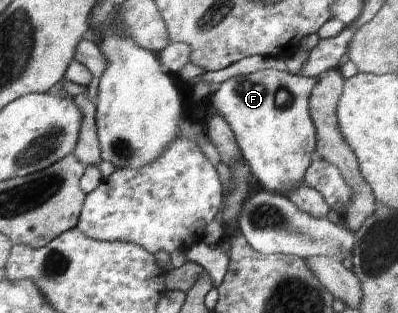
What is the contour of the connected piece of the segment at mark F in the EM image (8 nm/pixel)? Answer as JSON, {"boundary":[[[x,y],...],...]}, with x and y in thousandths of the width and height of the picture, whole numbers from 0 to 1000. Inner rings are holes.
{"boundary":[[[653,220],[623,240],[578,246],[530,288],[520,351],[568,380],[631,559],[656,581],[651,597],[719,620],[764,585],[764,553],[779,534],[784,489],[796,476],[796,415],[786,396],[784,355],[776,348],[776,316],[804,246],[809,240],[764,246],[693,220]]]}

